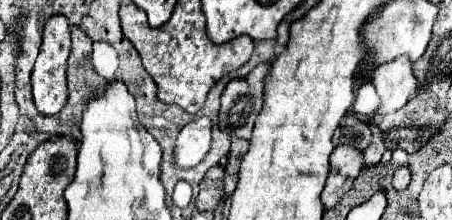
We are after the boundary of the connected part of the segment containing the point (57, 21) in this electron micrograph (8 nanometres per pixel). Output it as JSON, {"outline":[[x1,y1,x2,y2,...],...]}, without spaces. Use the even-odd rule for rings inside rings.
{"outline":[[51,16,43,30,43,44,41,52,37,56,33,74,31,74,31,86,33,86,33,98,39,114,53,116,57,114,65,102,67,102,67,76,65,76,65,64,69,58,71,48,71,34,69,34,69,22,65,16]]}

